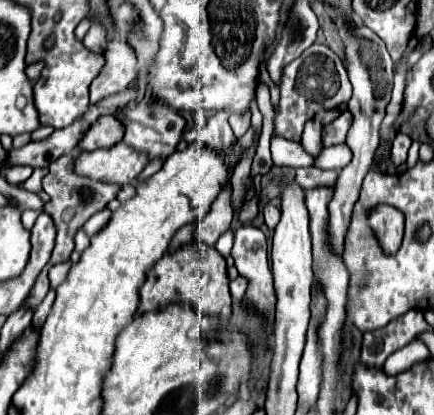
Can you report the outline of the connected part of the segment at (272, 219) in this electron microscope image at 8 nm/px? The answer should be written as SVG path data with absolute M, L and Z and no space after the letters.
M267 204L263 212L265 212L265 224L267 224L271 230L275 230L275 226L277 226L279 220L281 220L281 212L279 212L279 208L273 206L273 204Z

